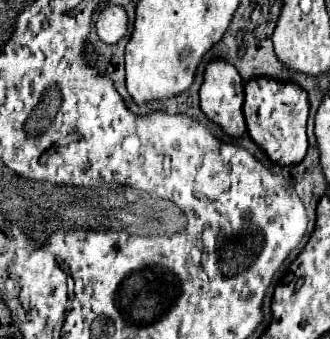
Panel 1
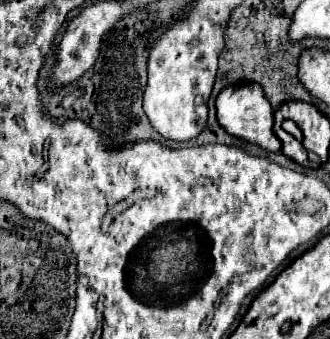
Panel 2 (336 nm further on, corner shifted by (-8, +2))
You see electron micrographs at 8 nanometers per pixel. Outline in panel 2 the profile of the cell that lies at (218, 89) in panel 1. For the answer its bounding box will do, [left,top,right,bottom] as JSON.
[216,83,280,151]

